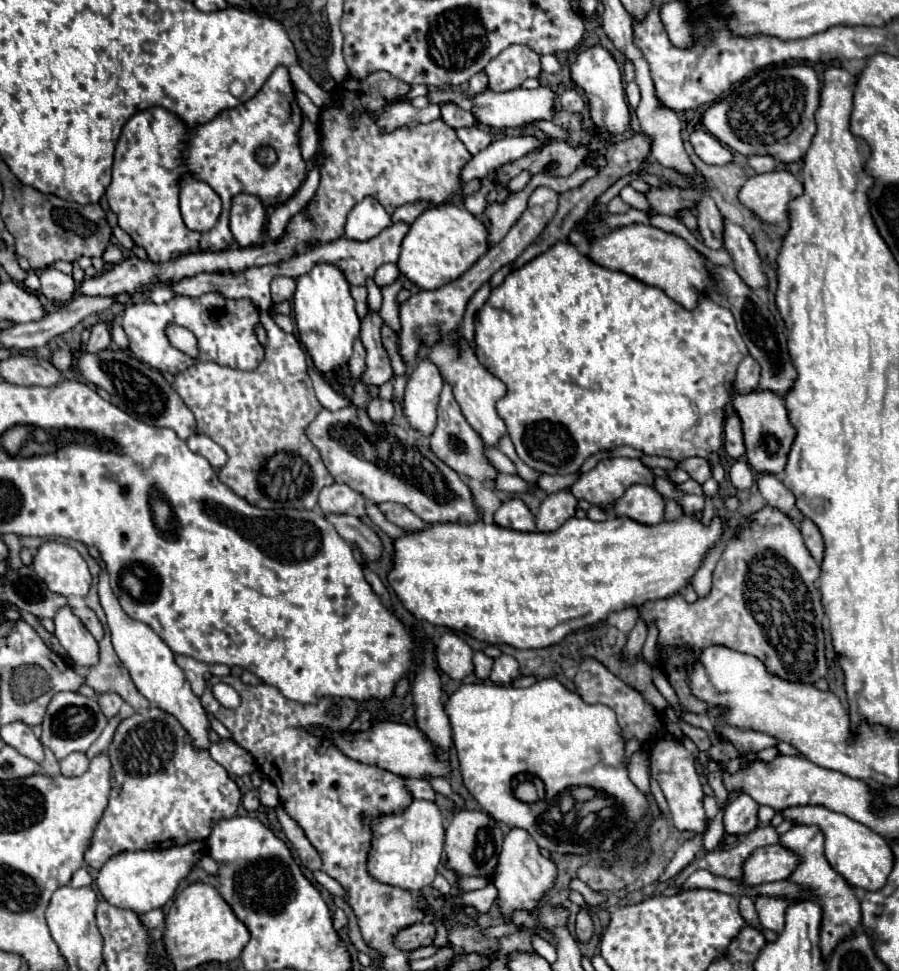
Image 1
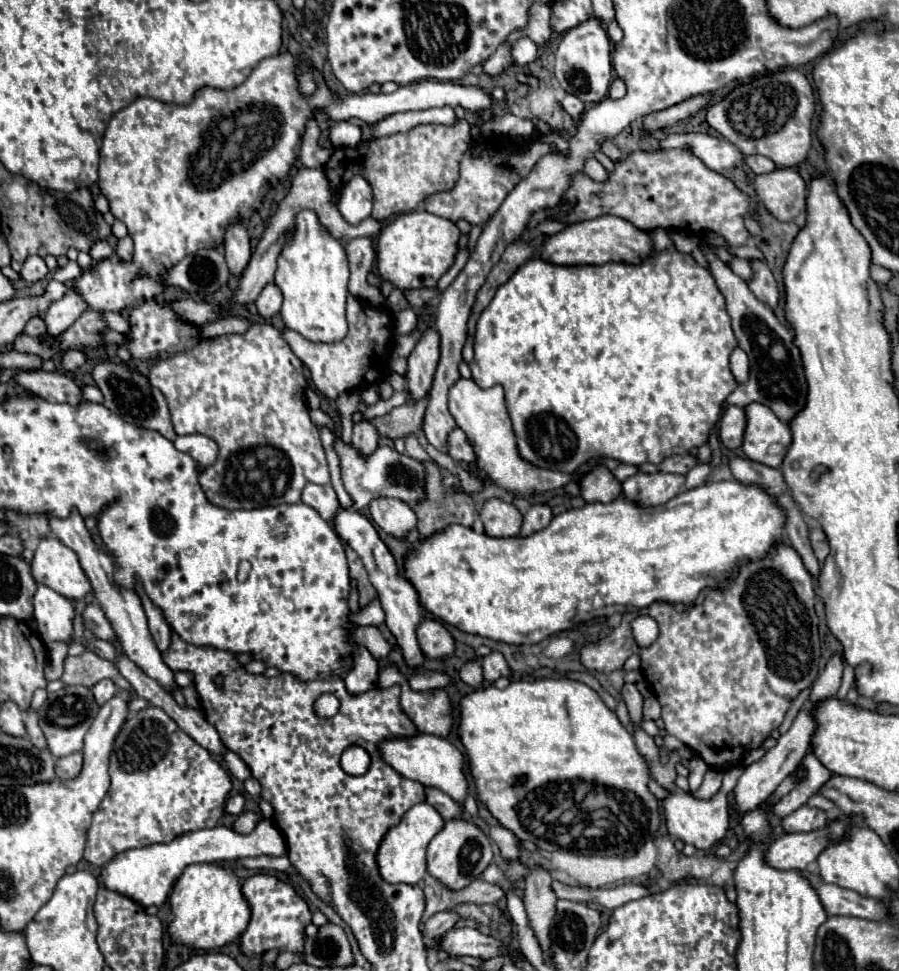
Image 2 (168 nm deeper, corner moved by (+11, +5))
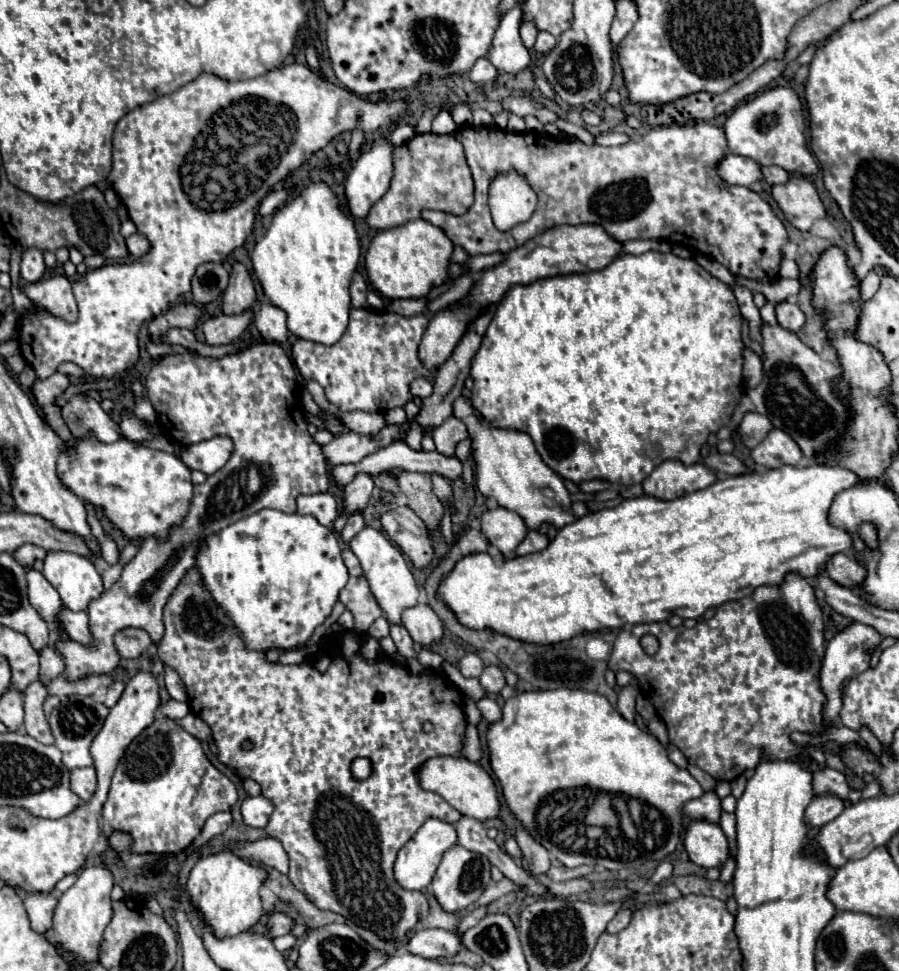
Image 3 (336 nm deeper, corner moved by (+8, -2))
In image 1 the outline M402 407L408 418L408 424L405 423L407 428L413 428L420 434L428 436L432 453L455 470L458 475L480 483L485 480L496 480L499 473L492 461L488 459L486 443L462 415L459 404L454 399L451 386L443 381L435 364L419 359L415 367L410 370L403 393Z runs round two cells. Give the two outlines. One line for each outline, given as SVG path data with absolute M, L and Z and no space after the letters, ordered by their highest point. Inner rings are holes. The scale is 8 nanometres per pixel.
M419 359L407 376L403 393L404 414L408 418L407 428L418 430L420 434L430 437L437 423L439 396L444 381L438 367L432 362Z
M444 383L439 396L436 429L430 435L429 440L432 453L436 454L436 457L450 466L452 470L455 470L458 475L466 479L474 479L474 481L480 483L485 480L495 481L498 477L498 470L494 468L492 461L488 459L486 443L462 415L459 404L454 399L451 386L447 383Z

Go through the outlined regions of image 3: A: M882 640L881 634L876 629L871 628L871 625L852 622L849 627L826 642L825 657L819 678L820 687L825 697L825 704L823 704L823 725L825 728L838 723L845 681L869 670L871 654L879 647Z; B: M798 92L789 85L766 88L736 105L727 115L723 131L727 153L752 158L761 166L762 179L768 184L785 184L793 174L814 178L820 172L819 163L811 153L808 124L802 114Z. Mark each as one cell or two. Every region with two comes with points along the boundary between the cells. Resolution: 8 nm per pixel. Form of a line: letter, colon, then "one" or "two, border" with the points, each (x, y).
A: one
B: two, border (761, 167), (778, 165), (790, 175)

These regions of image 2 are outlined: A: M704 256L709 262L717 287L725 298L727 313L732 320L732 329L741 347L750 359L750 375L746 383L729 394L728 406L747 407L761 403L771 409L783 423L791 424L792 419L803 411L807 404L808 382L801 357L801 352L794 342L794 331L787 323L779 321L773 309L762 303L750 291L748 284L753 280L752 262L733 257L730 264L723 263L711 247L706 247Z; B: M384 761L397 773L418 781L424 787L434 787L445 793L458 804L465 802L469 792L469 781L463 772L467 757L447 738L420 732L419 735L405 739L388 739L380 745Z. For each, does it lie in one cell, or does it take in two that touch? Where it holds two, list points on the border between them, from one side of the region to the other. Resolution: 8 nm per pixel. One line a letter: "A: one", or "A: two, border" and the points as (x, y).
A: two, border (727, 266), (738, 275), (747, 284)
B: one

